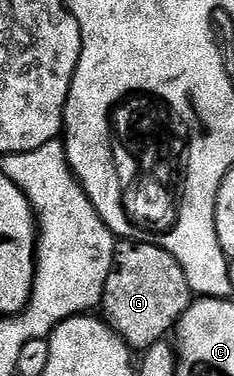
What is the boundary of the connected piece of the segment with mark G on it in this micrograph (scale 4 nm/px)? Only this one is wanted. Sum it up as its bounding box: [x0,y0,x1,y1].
[99,242,191,354]

